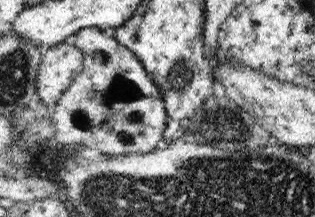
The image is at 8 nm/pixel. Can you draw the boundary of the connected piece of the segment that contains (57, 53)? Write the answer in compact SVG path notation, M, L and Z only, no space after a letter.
M72 38L47 47L36 80L39 97L51 106L67 91L68 86L85 69L85 53Z

